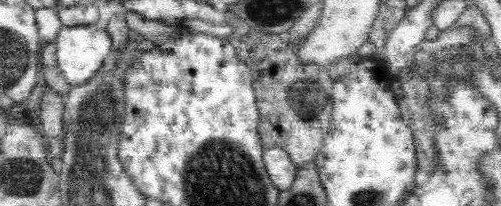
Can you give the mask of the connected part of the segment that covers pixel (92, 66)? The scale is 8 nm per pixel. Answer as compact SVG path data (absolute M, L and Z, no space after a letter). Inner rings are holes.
M81 24L63 27L53 43L56 45L57 65L65 80L71 85L88 82L97 71L104 67L105 61L113 54L111 37L107 30L96 24Z

